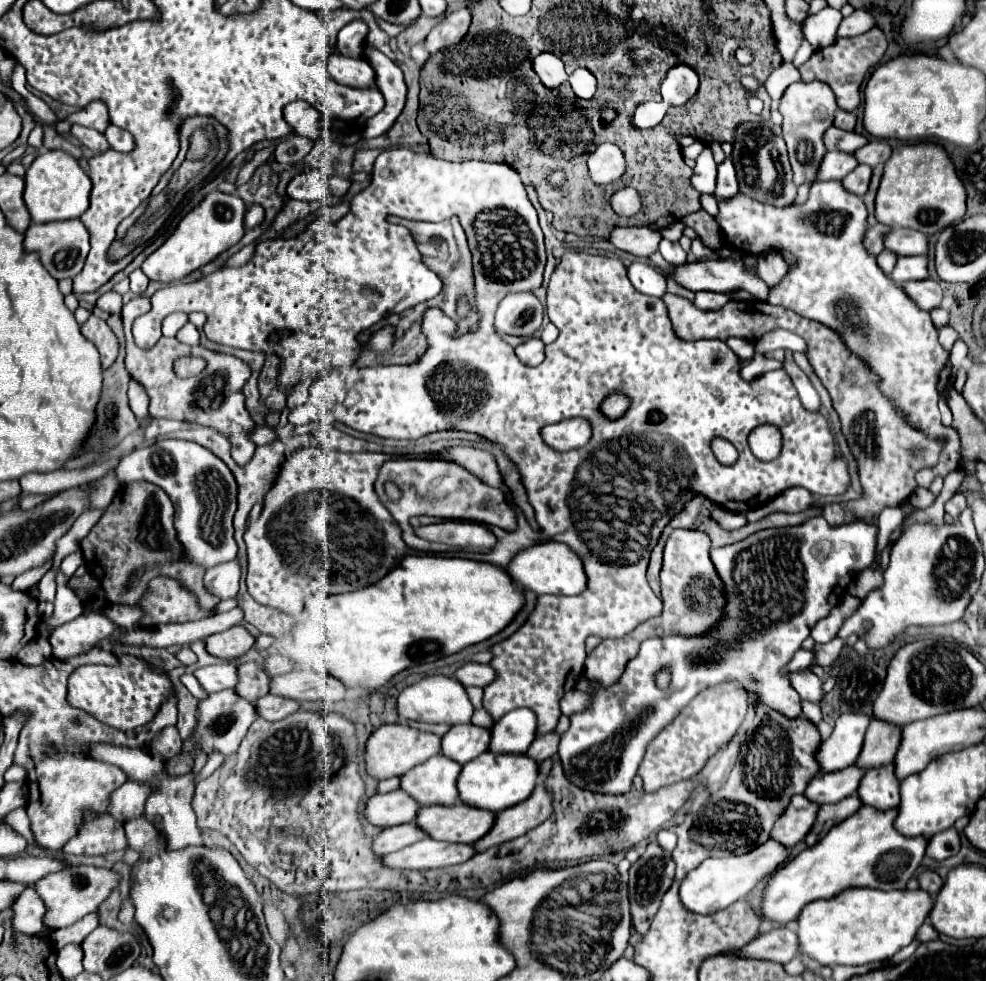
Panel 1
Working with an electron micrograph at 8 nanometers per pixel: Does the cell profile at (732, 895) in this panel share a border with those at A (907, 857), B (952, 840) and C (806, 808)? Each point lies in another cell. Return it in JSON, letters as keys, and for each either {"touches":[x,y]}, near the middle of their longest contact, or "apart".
{"A":{"touches":[778,867]},"B":"apart","C":{"touches":[779,843]}}

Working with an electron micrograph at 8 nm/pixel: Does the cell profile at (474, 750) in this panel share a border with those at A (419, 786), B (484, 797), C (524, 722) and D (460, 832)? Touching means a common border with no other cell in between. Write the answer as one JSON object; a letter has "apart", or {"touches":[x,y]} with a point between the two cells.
{"A":{"touches":[452,759]},"B":{"touches":[474,757]},"C":{"touches":[489,739]},"D":"apart"}

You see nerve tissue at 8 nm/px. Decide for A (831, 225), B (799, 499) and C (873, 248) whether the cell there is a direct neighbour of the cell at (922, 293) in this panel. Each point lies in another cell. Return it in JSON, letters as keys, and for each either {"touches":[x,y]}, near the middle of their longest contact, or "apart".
{"A":{"touches":[912,299]},"B":"apart","C":"apart"}

